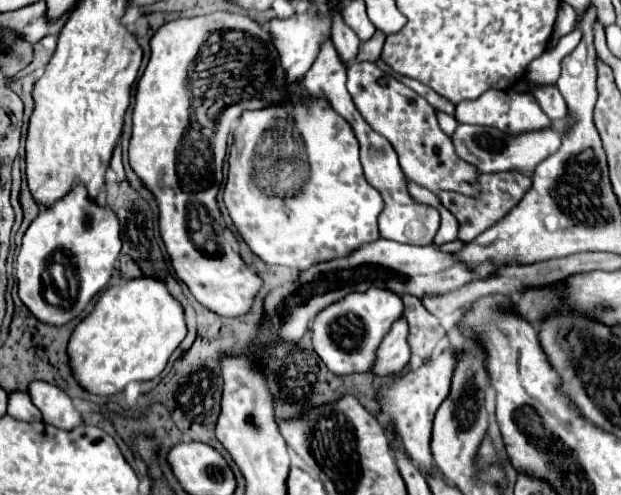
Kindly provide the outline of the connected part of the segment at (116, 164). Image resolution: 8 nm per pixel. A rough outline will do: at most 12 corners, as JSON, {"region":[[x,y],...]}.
{"region":[[120,143],[113,152],[110,168],[117,182],[125,179]]}

